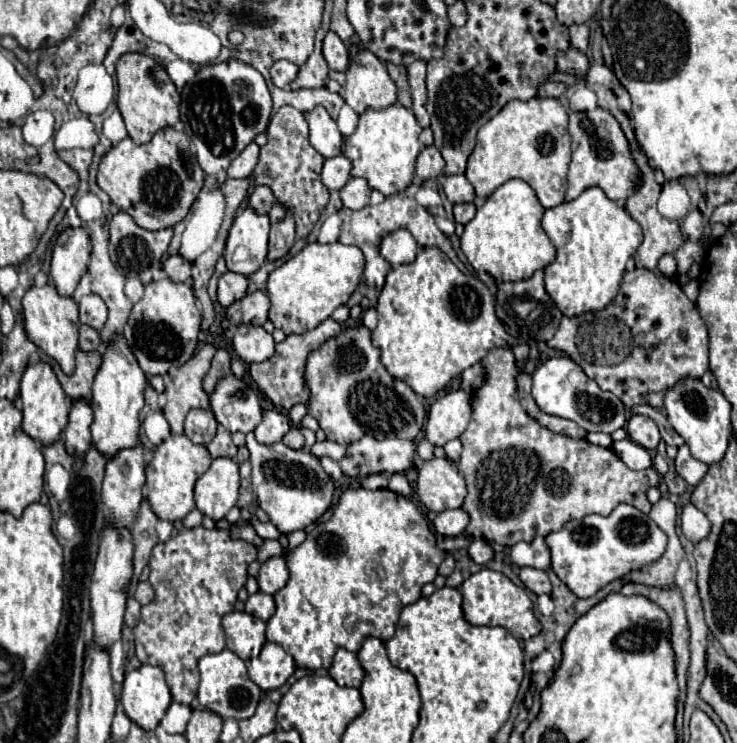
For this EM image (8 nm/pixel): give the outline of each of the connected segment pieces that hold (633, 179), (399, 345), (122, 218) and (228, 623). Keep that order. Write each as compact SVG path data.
M595 108L589 112L569 114L569 134L571 134L573 160L569 164L569 174L567 174L567 184L569 184L565 194L567 202L575 200L585 188L591 186L599 186L613 202L627 200L637 190L641 172L631 156L629 142L611 112Z
M421 248L413 264L397 266L385 278L385 286L377 302L379 322L373 332L373 344L379 346L381 362L393 378L403 380L415 394L431 398L463 370L483 360L489 350L509 344L509 334L497 320L493 306L493 296L479 278L463 274L439 248Z
M117 212L109 222L109 234L111 234L109 252L111 252L111 260L117 266L117 270L123 276L139 276L139 280L141 280L143 274L147 274L153 268L159 268L161 256L171 242L173 230L167 228L167 230L159 230L159 232L149 232L149 230L139 228L129 214Z
M233 610L223 616L223 630L227 636L227 648L239 658L249 660L259 656L265 644L265 622L249 616L247 612Z

